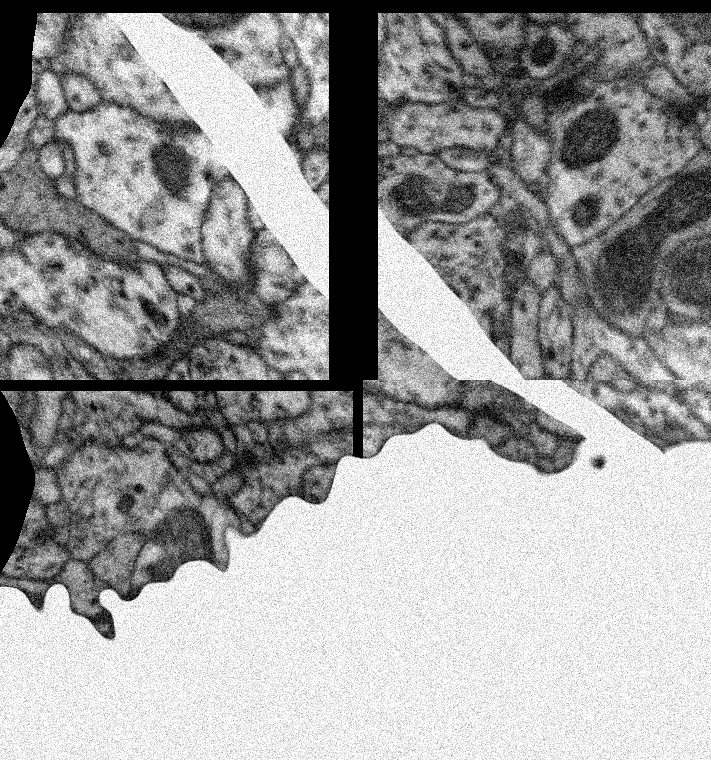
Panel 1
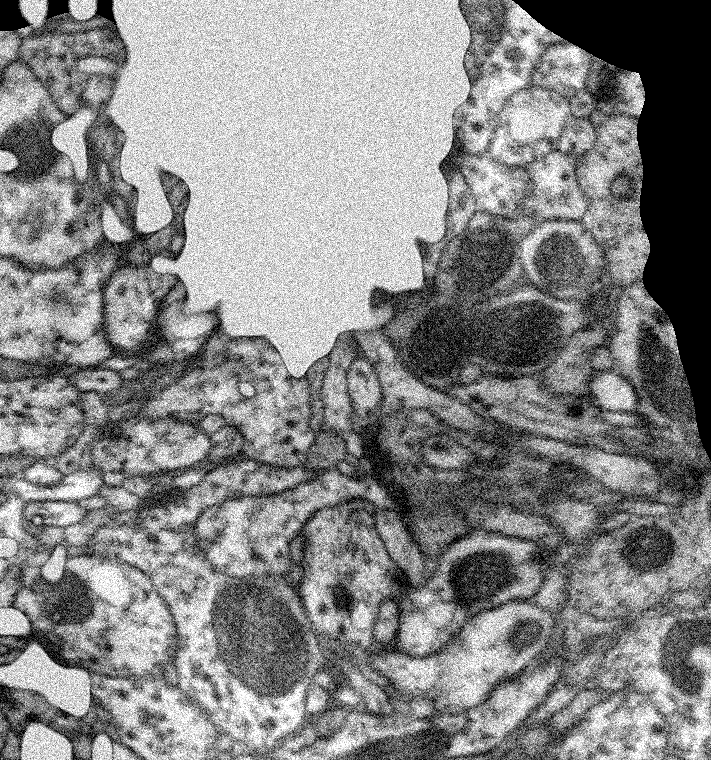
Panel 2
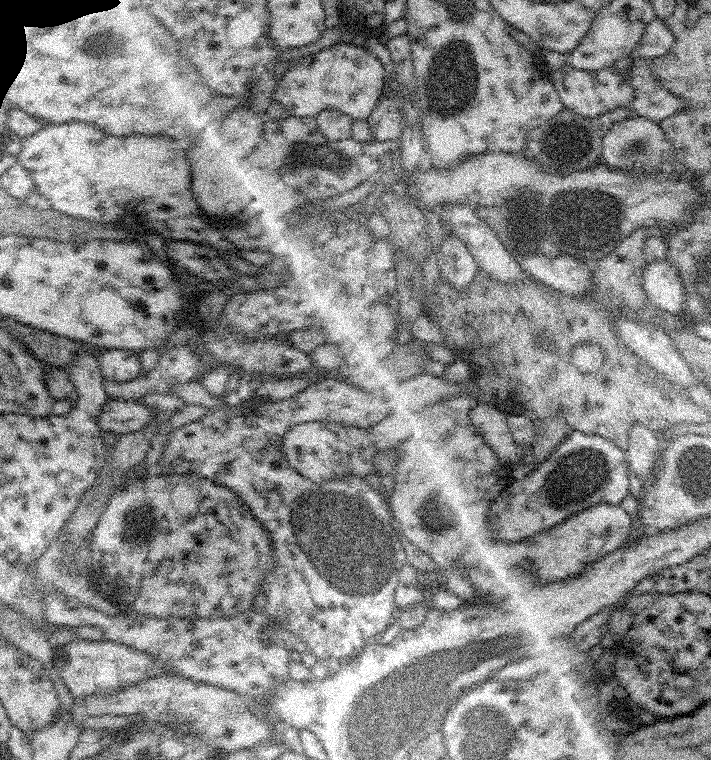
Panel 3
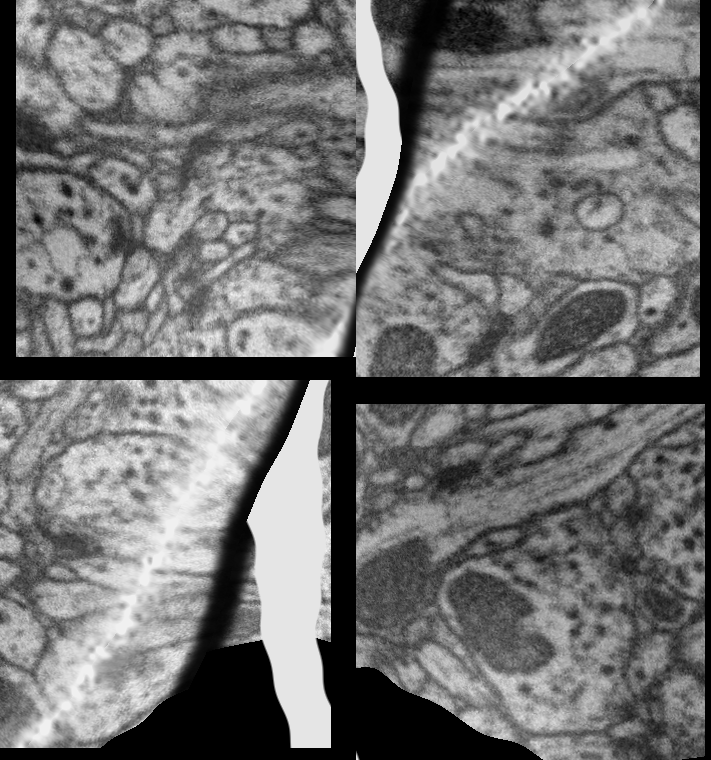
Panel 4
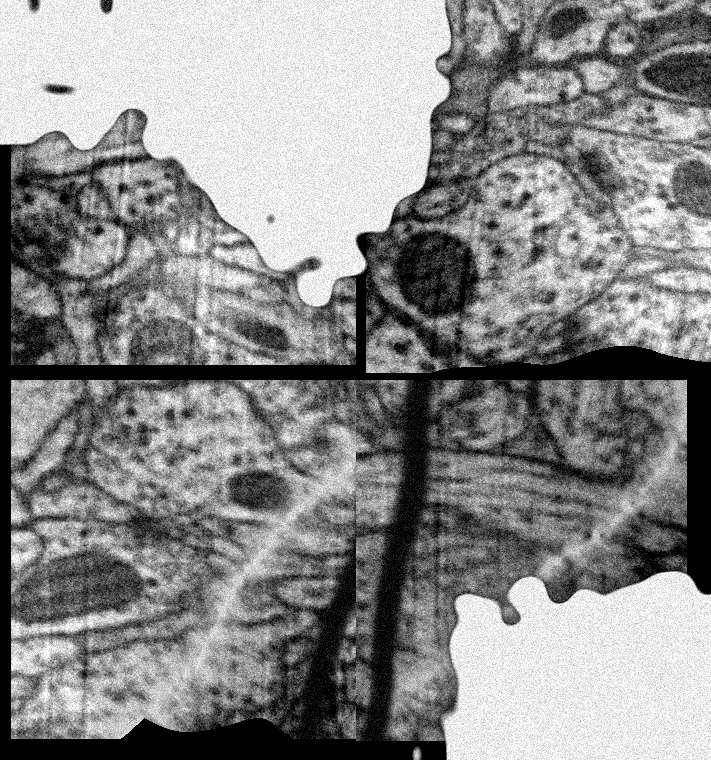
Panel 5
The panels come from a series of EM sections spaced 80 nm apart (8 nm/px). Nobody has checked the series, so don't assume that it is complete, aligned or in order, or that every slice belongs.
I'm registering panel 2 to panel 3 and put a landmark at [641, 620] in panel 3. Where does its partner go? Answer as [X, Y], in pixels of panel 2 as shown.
[572, 724]

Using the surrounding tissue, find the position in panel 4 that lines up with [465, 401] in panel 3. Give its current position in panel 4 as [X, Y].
[438, 263]

